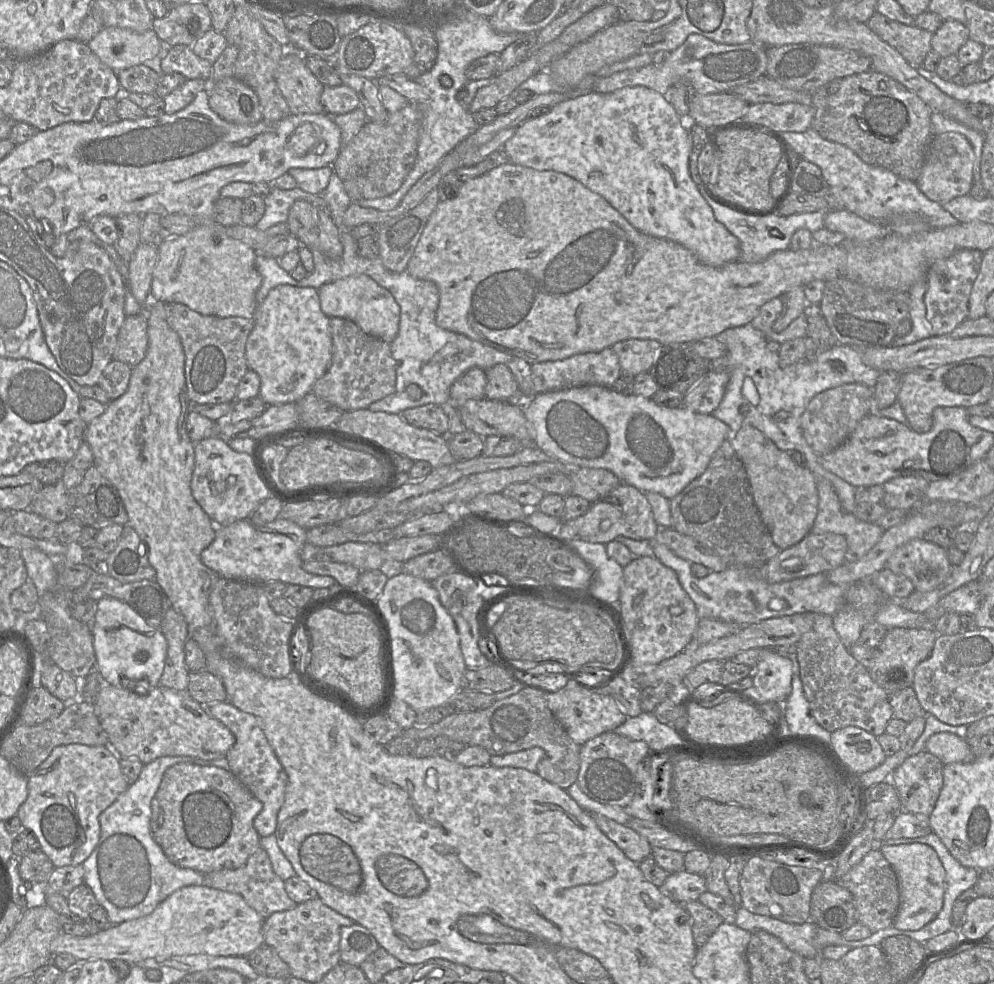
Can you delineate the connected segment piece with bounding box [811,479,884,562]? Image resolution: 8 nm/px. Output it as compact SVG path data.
M818 479L816 487L818 513L811 532L843 535L847 541L845 561L858 561L881 539L884 530L875 523L861 521L852 513L843 510L838 496L828 480Z

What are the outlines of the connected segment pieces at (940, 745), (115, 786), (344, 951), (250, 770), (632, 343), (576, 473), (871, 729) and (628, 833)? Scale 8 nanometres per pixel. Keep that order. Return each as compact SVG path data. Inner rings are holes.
M949 732L932 735L926 742L925 750L936 756L944 765L972 763L976 759L967 741Z
M61 745L28 776L28 797L17 816L22 826L34 833L54 867L83 864L98 844L100 814L129 786L120 766L121 758L109 745Z
M354 923L343 927L340 940L340 961L355 966L379 948L373 934L364 926Z
M228 701L201 705L206 706L209 714L223 723L234 735L235 744L225 756L229 770L263 805L262 810L254 819L254 828L259 836L262 838L273 835L277 827L278 813L285 800L288 779L264 734L261 722L255 716L238 709Z
M627 339L612 346L618 355L621 371L637 376L649 372L657 360L662 344L651 339Z
M576 468L570 473L574 495L596 502L617 487L621 480L604 468Z
M819 614L813 627L795 644L799 675L811 715L829 732L854 726L878 737L893 718L890 696L871 678L868 669L855 660L836 633L832 616Z
M589 812L589 814L598 828L636 864L651 855L652 847L647 839L633 829L599 813Z

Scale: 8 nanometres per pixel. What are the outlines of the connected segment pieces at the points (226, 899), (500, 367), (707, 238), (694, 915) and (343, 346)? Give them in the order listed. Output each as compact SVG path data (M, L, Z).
M186 886L178 889L165 899L151 914L109 925L106 929L87 937L75 937L59 933L50 944L52 956L59 953L73 955L79 962L90 960L122 960L138 964L145 959L168 958L182 955L241 956L246 957L264 944L262 918L238 894L206 886Z
M496 364L485 370L485 374L487 378L485 398L512 404L524 403L518 384L506 364Z
M632 86L609 93L591 91L569 98L557 103L547 113L525 120L503 149L509 156L509 163L552 170L578 180L608 201L638 231L679 243L705 265L722 267L739 259L739 240L715 218L690 176L688 121L677 114L668 96L644 86Z
M698 900L684 904L691 916L691 929L696 947L702 946L724 922L715 911L701 904Z
M329 318L329 326L332 358L326 372L315 382L311 392L343 412L367 409L372 403L393 394L396 384L396 361L391 355L390 344L366 334L354 322L347 319Z

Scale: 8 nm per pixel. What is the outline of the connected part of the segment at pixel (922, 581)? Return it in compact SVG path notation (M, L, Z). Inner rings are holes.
M913 539L894 551L885 568L908 578L916 591L927 592L945 581L952 565L946 550L925 539Z

